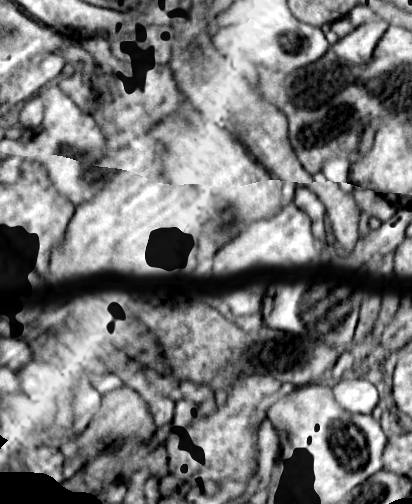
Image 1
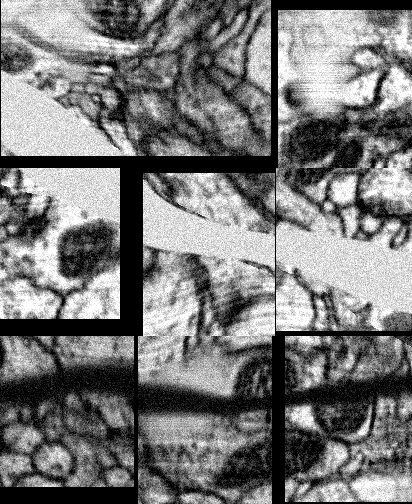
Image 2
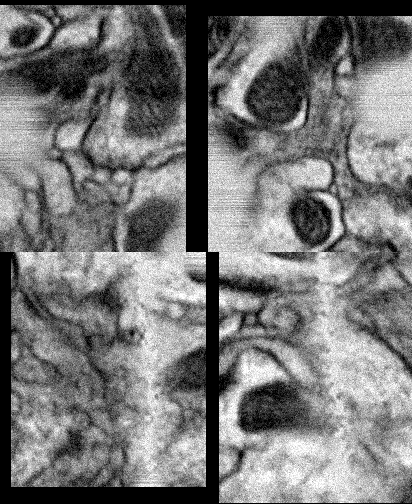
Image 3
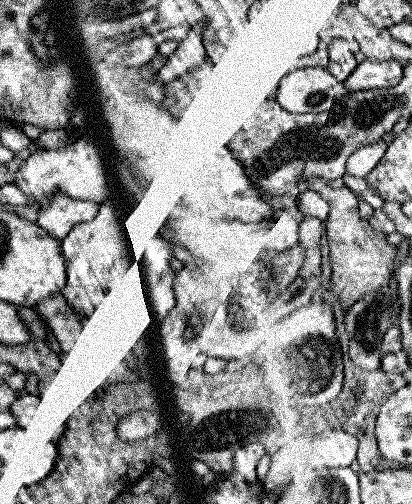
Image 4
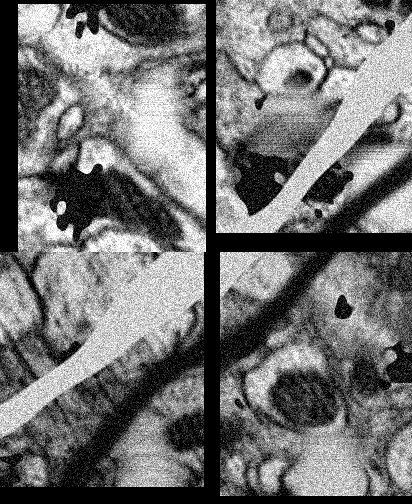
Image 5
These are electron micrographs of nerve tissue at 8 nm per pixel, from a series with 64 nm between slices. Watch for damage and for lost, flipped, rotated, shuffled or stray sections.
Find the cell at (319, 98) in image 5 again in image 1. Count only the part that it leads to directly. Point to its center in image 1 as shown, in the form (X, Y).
(358, 46)

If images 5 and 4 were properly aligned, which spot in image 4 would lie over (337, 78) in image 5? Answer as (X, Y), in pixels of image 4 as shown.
(365, 72)

